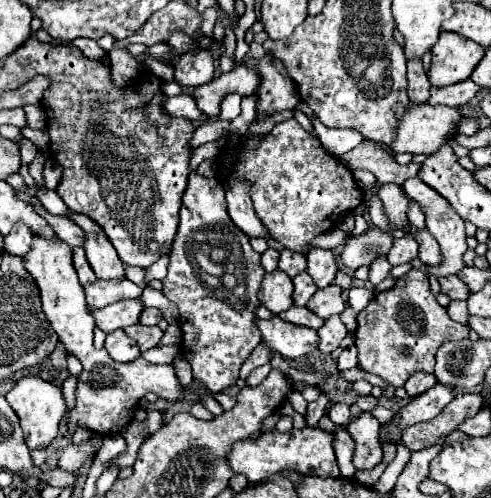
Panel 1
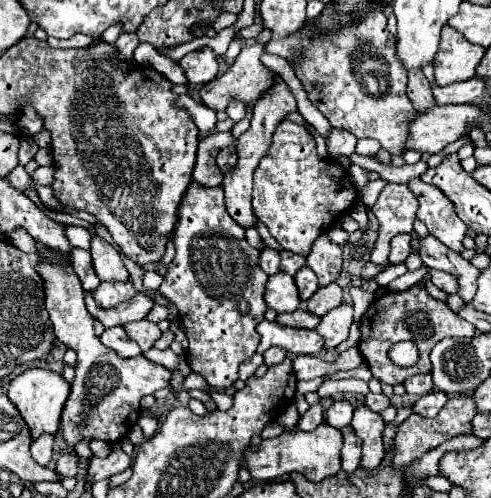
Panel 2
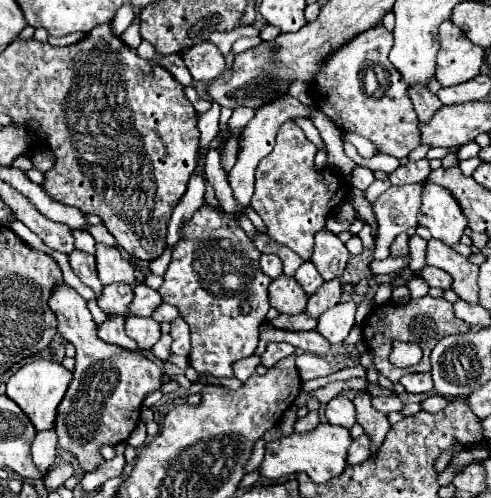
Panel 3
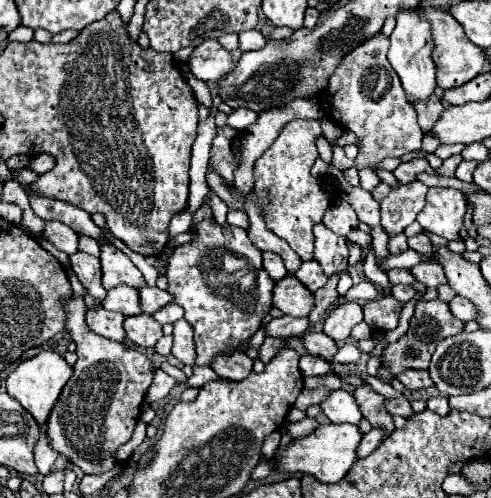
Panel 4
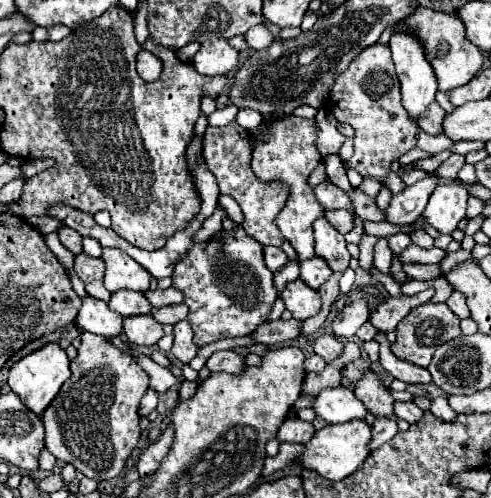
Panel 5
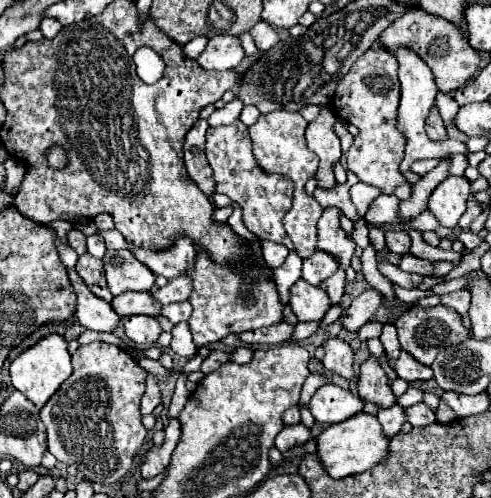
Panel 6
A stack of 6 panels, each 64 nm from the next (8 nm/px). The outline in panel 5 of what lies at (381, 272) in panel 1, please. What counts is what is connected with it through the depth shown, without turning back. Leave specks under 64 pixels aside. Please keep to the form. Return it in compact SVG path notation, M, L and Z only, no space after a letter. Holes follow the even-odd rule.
M436 172L428 174L424 180L406 186L406 190L392 198L390 208L386 212L386 220L390 224L412 224L426 208L432 188L438 186L440 176Z

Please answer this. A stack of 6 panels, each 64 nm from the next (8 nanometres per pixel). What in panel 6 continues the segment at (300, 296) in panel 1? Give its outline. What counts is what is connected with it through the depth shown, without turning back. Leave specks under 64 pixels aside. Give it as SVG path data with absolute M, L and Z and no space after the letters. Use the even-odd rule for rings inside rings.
M314 252L302 264L302 278L314 286L318 286L324 278L332 276L340 268L340 262L328 252Z

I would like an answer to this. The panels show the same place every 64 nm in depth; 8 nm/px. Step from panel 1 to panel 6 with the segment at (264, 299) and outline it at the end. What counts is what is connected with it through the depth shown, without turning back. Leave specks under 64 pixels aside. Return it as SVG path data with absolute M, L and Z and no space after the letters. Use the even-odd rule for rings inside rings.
M300 278L290 290L290 308L300 322L316 322L326 316L326 312L332 308L332 302L324 290Z

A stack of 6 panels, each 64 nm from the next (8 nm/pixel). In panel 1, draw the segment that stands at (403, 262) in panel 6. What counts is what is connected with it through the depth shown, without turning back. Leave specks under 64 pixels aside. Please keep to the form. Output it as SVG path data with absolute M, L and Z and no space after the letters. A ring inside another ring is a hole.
M450 274L450 276L440 276L440 278L438 278L438 284L440 284L440 288L442 288L450 298L462 298L462 300L468 298L468 288L466 288L464 282L462 282L458 276L454 276L454 274Z

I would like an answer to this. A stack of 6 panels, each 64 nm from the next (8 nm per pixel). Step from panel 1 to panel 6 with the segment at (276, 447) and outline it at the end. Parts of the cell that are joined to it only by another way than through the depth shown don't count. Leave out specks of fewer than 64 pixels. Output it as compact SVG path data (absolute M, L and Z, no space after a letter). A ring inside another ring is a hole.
M358 412L356 416L326 428L316 440L318 440L318 456L324 462L324 468L328 468L328 474L332 478L344 478L350 474L372 470L376 464L384 464L390 456L388 450L390 438L384 434L378 418L366 412Z

